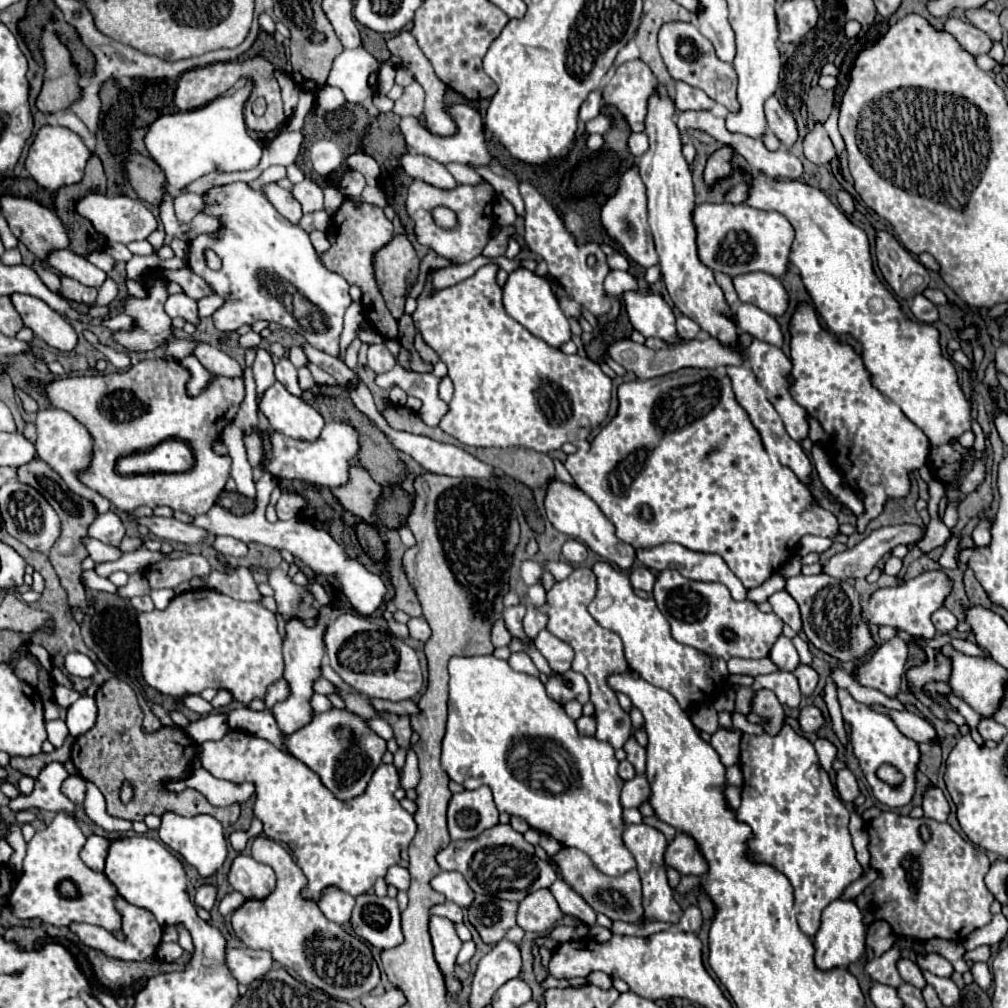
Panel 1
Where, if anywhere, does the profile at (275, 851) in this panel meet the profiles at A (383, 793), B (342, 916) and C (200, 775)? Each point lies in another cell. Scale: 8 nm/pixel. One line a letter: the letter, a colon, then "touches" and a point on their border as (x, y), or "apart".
A: touches (306, 881)
B: touches (327, 917)
C: apart

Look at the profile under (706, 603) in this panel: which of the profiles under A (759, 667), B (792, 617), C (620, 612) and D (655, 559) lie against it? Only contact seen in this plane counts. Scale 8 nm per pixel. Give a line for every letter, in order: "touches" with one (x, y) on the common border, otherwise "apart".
A: touches (748, 658)
B: touches (779, 617)
C: touches (682, 642)
D: touches (704, 581)

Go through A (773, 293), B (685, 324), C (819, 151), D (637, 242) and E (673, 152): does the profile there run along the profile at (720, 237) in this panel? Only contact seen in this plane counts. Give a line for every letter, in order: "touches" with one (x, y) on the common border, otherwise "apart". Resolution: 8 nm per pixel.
A: touches (760, 271)
B: apart
C: apart
D: apart
E: touches (696, 242)

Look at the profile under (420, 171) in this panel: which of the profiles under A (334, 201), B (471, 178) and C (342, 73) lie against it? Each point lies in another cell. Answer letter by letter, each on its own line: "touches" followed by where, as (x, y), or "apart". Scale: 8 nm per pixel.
A: apart
B: touches (451, 174)
C: apart

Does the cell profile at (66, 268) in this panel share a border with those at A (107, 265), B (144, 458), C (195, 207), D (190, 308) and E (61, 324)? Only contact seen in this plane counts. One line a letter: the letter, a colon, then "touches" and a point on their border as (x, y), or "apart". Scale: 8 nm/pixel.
A: touches (95, 265)
B: apart
C: apart
D: apart
E: apart

